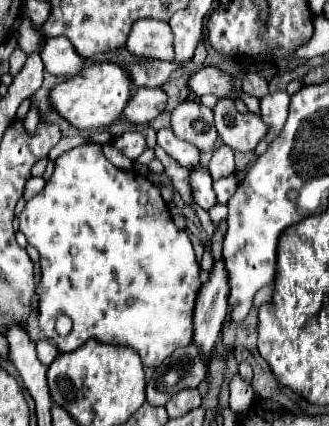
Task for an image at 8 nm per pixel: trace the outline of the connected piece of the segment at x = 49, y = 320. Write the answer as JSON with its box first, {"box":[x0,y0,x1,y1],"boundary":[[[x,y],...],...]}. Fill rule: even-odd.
{"box":[18,143,202,367],"boundary":[[[88,143],[88,145],[74,147],[74,149],[66,151],[66,153],[62,153],[54,161],[54,165],[56,165],[56,169],[54,169],[52,177],[46,181],[44,189],[36,197],[26,201],[26,207],[18,217],[20,219],[20,231],[26,235],[28,243],[34,245],[38,249],[38,253],[40,253],[40,265],[42,265],[42,273],[44,273],[44,279],[40,275],[40,287],[38,287],[38,299],[40,299],[38,321],[40,321],[40,329],[44,331],[44,335],[48,339],[52,339],[58,345],[60,351],[74,351],[84,341],[96,339],[96,341],[102,341],[102,343],[114,343],[114,345],[130,347],[142,357],[144,367],[158,367],[178,347],[186,347],[186,345],[192,343],[194,303],[196,303],[196,295],[198,295],[202,283],[200,283],[200,265],[196,261],[194,247],[192,247],[192,241],[190,241],[188,233],[174,225],[174,219],[172,219],[172,215],[170,215],[162,195],[160,195],[160,189],[146,175],[140,175],[138,171],[122,171],[122,169],[114,167],[104,157],[100,145]],[[60,315],[68,315],[72,319],[72,329],[66,335],[60,335],[56,331],[56,319]]]}

